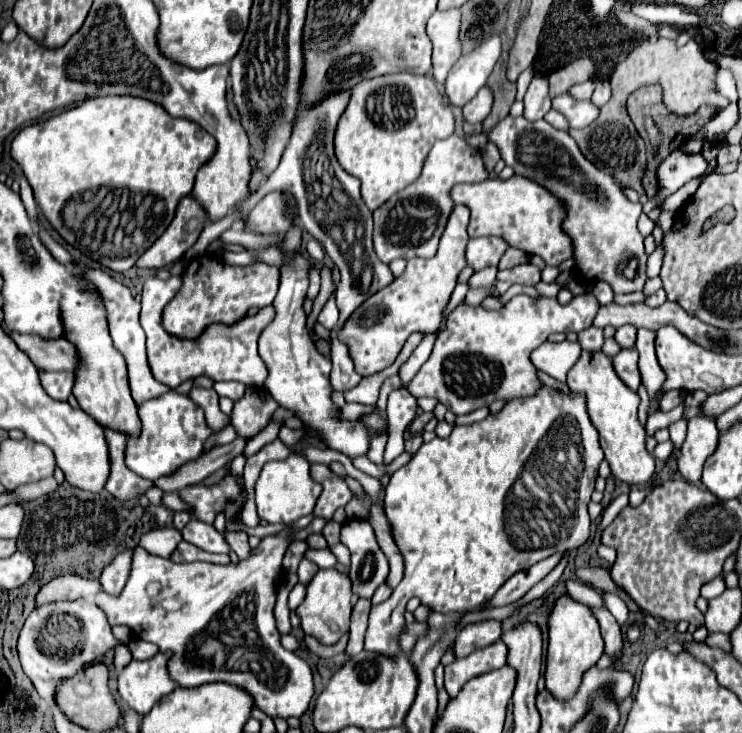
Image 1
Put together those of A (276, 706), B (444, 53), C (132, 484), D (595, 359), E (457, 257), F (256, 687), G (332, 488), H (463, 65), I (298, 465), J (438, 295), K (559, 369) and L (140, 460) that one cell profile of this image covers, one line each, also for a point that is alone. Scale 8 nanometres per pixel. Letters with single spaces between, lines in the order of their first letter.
A F
B
C
D
E J
G
H
I
K
L

